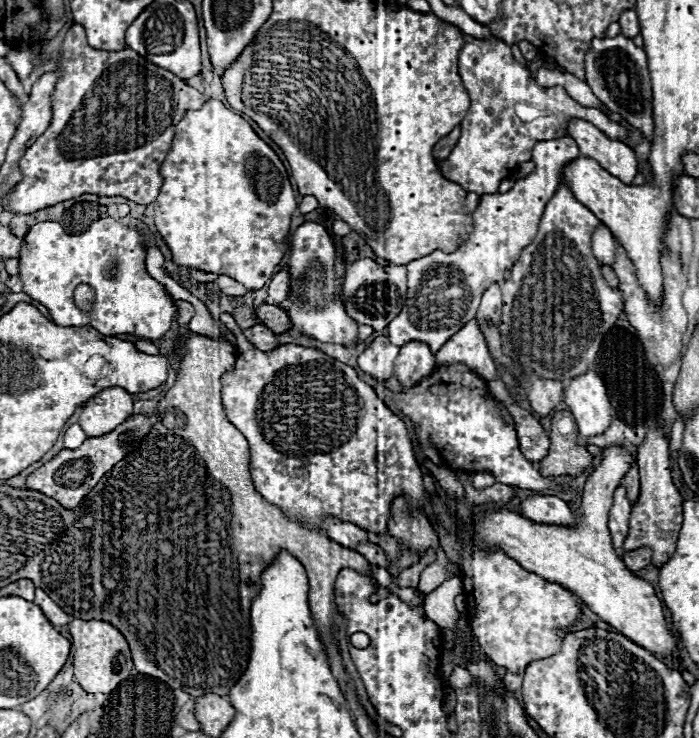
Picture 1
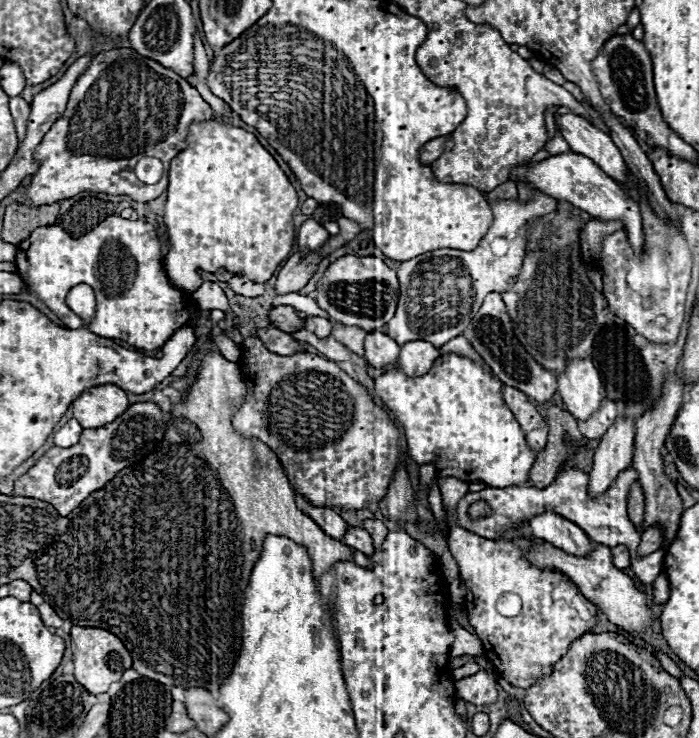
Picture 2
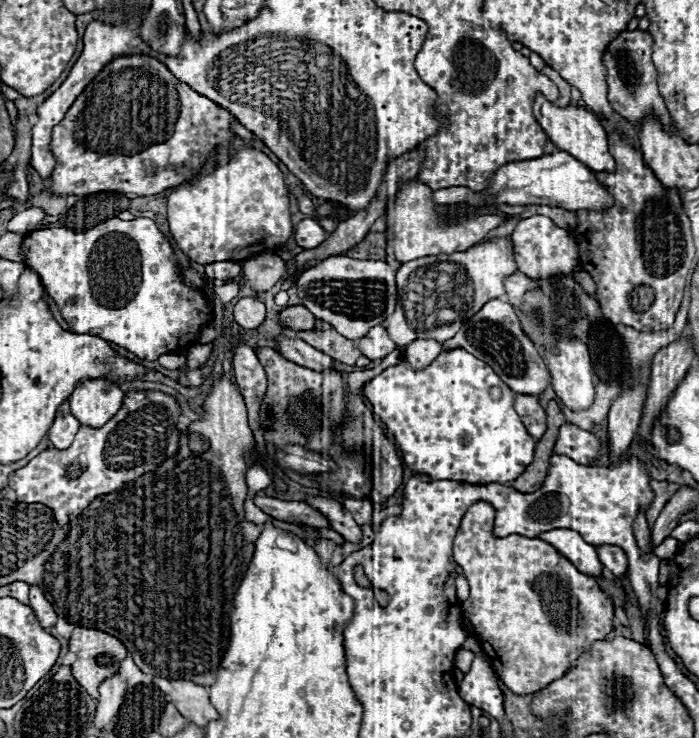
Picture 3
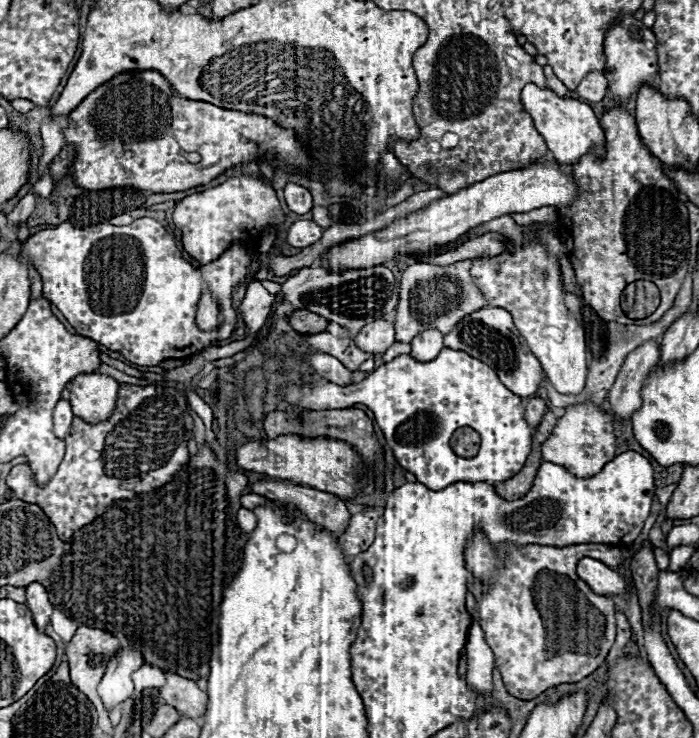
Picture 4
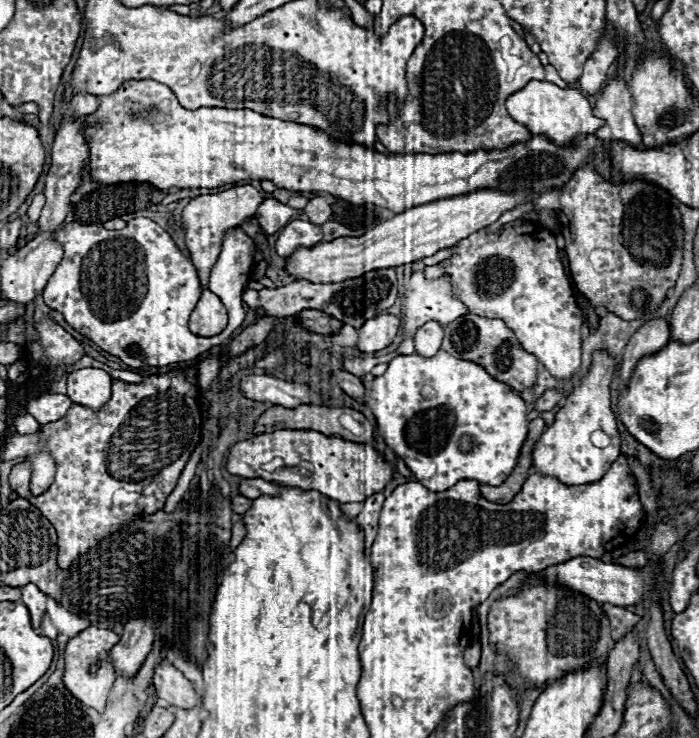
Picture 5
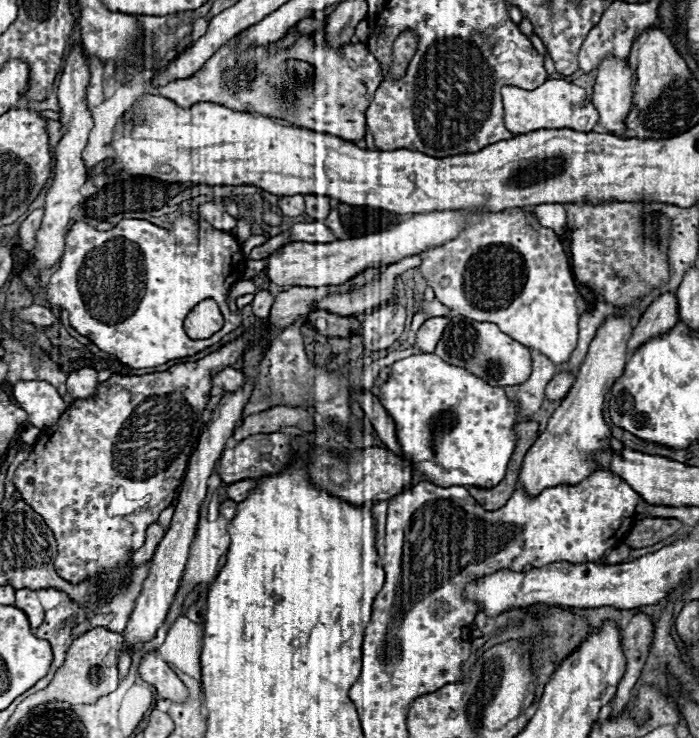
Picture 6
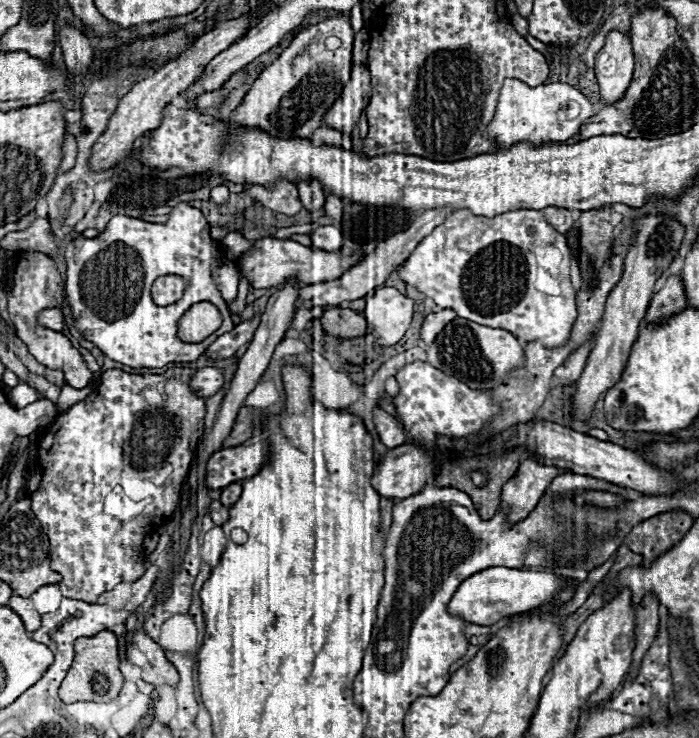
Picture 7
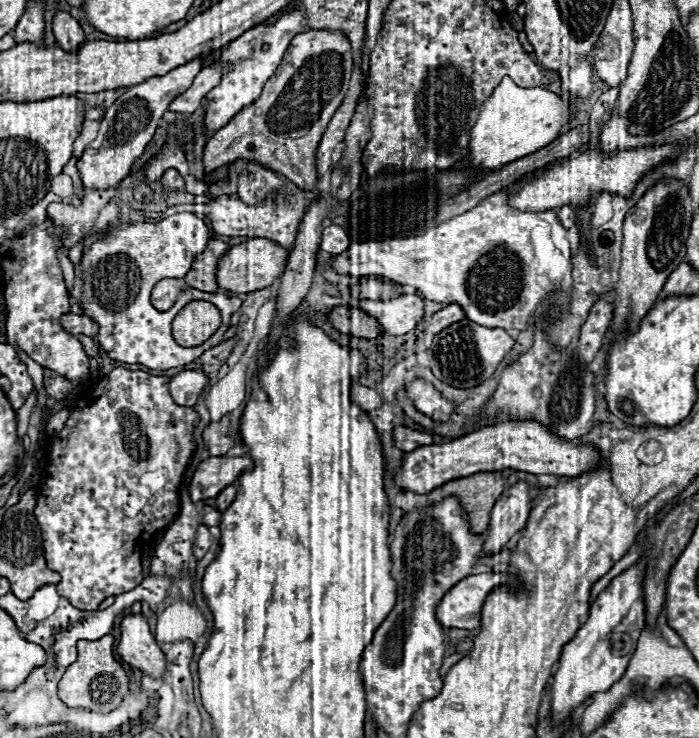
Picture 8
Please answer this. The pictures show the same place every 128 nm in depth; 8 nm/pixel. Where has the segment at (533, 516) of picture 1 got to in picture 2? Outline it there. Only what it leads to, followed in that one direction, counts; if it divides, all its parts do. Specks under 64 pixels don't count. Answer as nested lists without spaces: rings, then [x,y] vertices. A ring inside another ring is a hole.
[[[546,510],[530,520],[532,534],[536,538],[552,542],[556,548],[562,548],[568,554],[584,556],[592,550],[592,542],[584,530],[580,530],[574,522]]]

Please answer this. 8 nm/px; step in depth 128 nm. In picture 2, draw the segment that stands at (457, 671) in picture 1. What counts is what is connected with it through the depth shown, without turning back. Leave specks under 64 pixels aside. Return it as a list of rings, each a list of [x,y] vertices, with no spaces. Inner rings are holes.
[[[480,670],[478,674],[466,676],[456,684],[456,696],[472,704],[492,704],[496,700],[496,682],[490,672]]]

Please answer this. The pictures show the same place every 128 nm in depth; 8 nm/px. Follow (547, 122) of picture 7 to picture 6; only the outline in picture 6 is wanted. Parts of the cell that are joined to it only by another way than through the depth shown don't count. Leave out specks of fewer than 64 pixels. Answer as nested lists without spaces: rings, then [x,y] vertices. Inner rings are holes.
[[[546,80],[534,90],[522,90],[516,86],[502,88],[504,100],[504,124],[514,134],[528,134],[532,130],[562,130],[572,128],[580,132],[592,132],[594,124],[598,124],[598,114],[588,100],[584,88],[574,86],[566,80]]]

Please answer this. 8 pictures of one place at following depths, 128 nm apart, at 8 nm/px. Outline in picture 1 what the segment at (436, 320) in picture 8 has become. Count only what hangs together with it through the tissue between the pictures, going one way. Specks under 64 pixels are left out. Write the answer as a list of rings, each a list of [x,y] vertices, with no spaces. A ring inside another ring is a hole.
[[[408,342],[400,346],[400,354],[394,360],[394,374],[402,386],[414,386],[420,378],[426,378],[436,368],[434,354],[424,342]]]

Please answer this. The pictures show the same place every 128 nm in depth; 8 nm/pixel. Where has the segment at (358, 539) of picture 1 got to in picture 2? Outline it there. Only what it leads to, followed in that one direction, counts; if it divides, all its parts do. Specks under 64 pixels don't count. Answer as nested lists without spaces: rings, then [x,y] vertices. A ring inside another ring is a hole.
[[[310,508],[310,510],[308,510],[308,516],[310,516],[320,528],[324,528],[324,532],[326,532],[330,538],[342,540],[342,538],[346,536],[348,522],[344,522],[342,516],[336,514],[334,510],[330,510],[330,508]]]

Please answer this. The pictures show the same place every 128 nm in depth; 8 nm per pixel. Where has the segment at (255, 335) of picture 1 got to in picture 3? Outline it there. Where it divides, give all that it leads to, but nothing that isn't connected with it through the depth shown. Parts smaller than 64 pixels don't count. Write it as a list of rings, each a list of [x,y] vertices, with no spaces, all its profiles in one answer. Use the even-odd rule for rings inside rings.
[[[284,334],[276,336],[274,340],[278,344],[278,352],[290,362],[296,362],[296,364],[312,368],[312,370],[334,368],[332,358],[328,358],[326,354],[320,354],[320,350],[308,346],[304,340],[294,340],[294,338],[288,338]]]

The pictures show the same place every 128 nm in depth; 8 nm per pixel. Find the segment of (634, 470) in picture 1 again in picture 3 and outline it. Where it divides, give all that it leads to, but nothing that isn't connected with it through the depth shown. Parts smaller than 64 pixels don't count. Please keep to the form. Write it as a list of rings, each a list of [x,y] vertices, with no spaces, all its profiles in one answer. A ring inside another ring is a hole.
[[[638,512],[636,518],[634,518],[634,536],[636,536],[638,546],[640,546],[644,552],[652,552],[652,550],[654,550],[654,548],[650,546],[650,528],[648,528],[648,522],[646,522],[644,512]]]

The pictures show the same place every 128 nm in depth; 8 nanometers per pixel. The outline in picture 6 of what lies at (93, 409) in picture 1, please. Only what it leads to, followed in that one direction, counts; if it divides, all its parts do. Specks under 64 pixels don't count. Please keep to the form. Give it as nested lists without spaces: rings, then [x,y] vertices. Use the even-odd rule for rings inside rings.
[[[76,370],[68,376],[68,394],[76,400],[84,400],[84,398],[92,398],[96,396],[96,388],[98,388],[98,372],[96,370]]]

